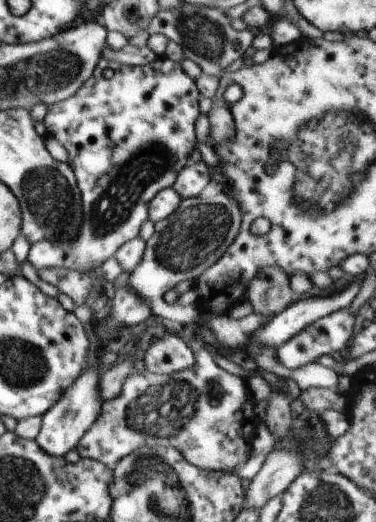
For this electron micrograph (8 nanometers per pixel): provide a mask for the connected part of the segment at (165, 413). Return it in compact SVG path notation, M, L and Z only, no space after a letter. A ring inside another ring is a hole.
M195 332L189 344L195 356L192 368L163 375L148 370L138 374L135 370L124 380L120 394L102 403L100 416L78 443L77 451L81 458L97 460L114 470L122 458L126 458L140 446L158 443L160 446L176 448L190 464L202 470L230 472L248 462L252 456L252 441L260 421L254 413L256 402L247 382L226 372L214 362L210 351L205 348L206 342L201 334Z

